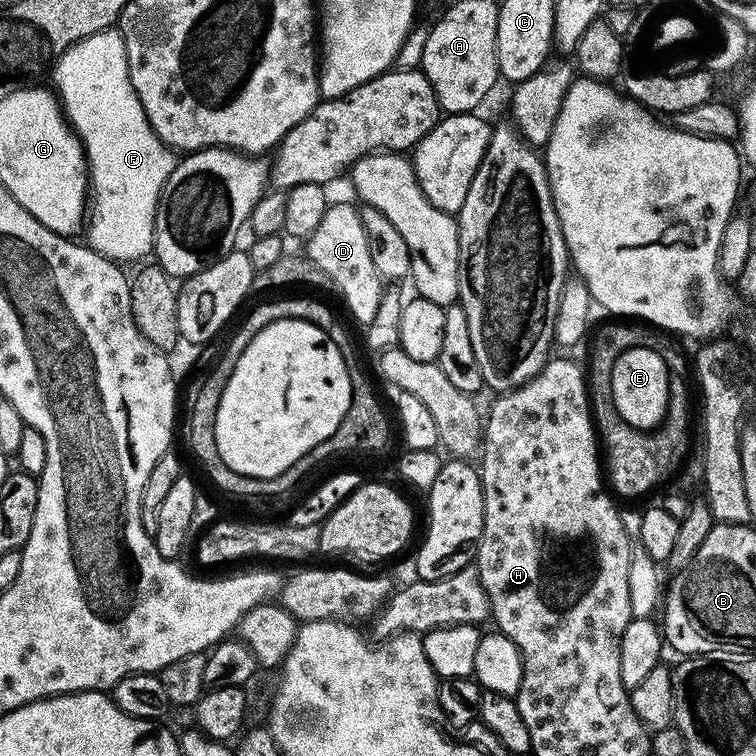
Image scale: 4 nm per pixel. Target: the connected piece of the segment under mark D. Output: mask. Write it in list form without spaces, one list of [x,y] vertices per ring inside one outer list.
[[[329,203],[326,214],[319,224],[318,230],[310,234],[306,241],[306,255],[318,266],[318,270],[326,270],[330,278],[334,278],[336,288],[344,299],[352,316],[364,326],[371,325],[378,314],[378,302],[386,288],[380,279],[378,270],[374,270],[374,262],[370,258],[370,246],[366,238],[366,230],[362,226],[360,208],[352,204]]]

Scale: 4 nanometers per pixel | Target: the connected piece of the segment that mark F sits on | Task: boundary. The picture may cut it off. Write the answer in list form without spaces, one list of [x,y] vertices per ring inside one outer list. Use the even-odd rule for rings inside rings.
[[[115,27],[94,34],[66,50],[54,65],[54,76],[55,72],[54,88],[58,93],[60,107],[64,109],[72,131],[84,145],[84,153],[88,155],[90,211],[86,216],[86,243],[107,260],[143,261],[143,256],[153,251],[156,242],[156,207],[166,186],[166,178],[170,178],[177,166],[177,153],[167,148],[158,134],[154,134],[146,118],[146,110],[142,110],[142,102],[138,102],[138,94],[134,94],[134,86],[130,86],[126,46]]]

